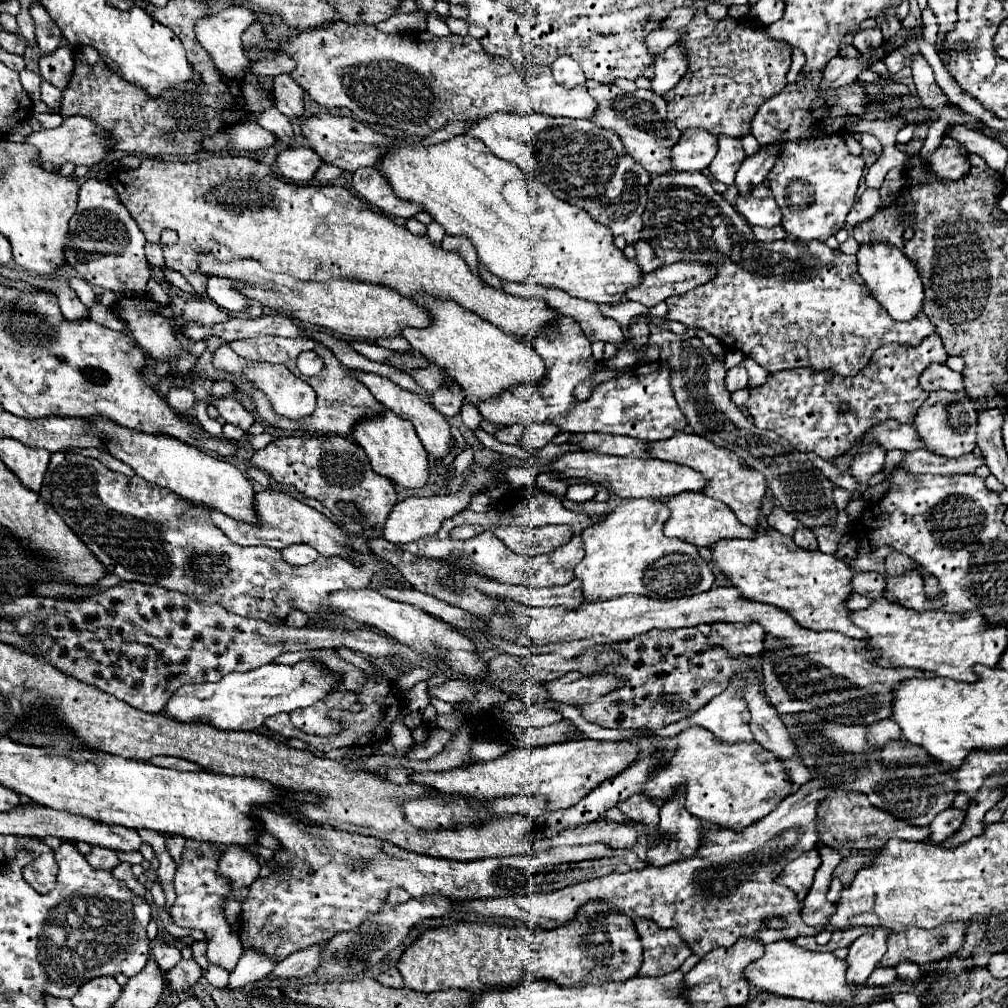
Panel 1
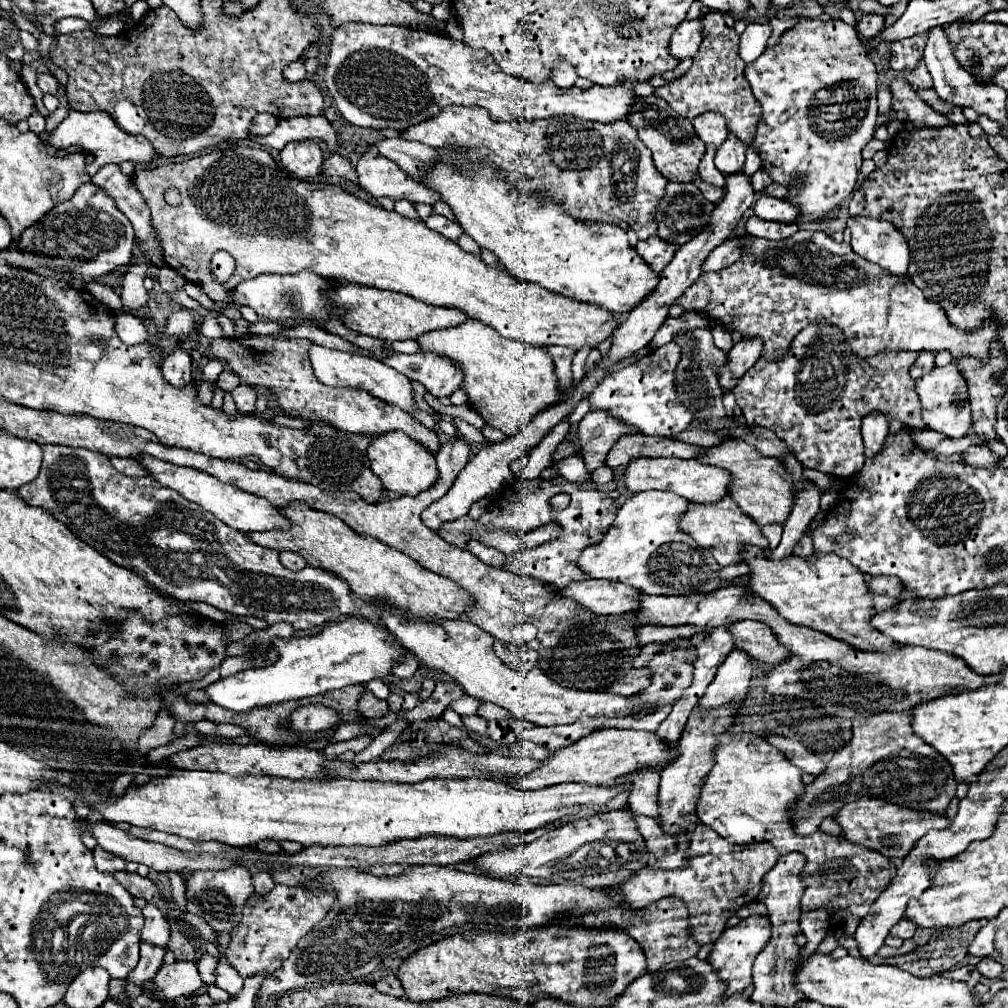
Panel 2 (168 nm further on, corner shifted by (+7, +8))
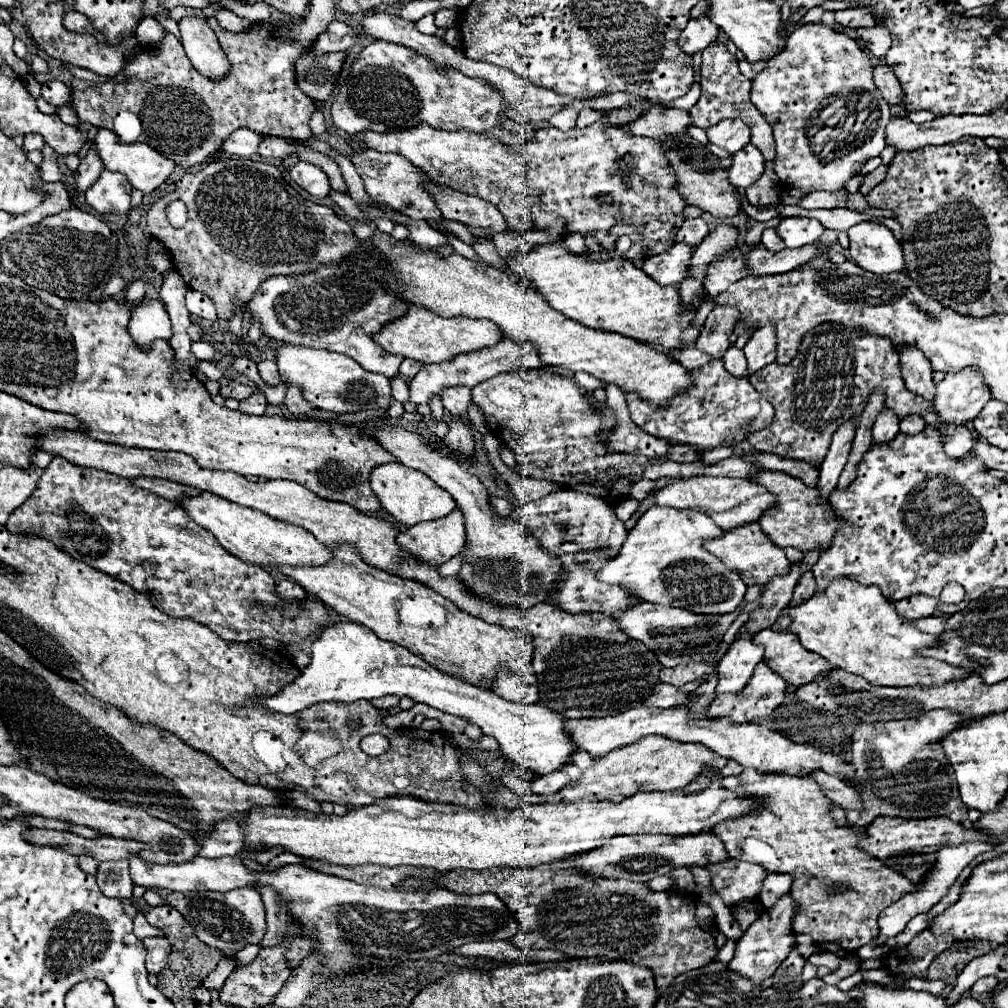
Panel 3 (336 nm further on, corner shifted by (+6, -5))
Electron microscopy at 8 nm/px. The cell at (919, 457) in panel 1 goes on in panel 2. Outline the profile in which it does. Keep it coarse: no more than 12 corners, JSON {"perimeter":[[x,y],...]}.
{"perimeter":[[970,447],[964,461],[972,467],[994,469],[998,455],[988,447]]}

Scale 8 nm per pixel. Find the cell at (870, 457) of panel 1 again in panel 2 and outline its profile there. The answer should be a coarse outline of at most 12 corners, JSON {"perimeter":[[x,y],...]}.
{"perimeter":[[880,411],[862,419],[866,457],[874,457],[888,435]]}

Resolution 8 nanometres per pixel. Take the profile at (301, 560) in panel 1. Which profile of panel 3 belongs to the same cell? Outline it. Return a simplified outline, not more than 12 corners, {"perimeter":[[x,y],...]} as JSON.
{"perimeter":[[281,580],[277,592],[283,598],[303,598],[307,592],[293,580]]}

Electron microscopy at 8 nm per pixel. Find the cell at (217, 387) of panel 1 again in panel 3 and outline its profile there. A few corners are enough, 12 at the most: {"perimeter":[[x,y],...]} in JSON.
{"perimeter":[[221,378],[221,396],[243,400],[253,388]]}

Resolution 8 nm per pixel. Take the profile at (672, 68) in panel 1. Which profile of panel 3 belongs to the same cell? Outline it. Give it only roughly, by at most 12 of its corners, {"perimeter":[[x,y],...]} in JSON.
{"perimeter":[[707,16],[689,20],[679,36],[687,54],[701,52],[717,38]]}

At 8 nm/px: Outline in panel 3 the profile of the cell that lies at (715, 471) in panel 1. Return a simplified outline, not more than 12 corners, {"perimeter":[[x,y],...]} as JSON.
{"perimeter":[[755,472],[773,508],[757,520],[769,540],[801,552],[827,548],[837,524],[815,488]]}

